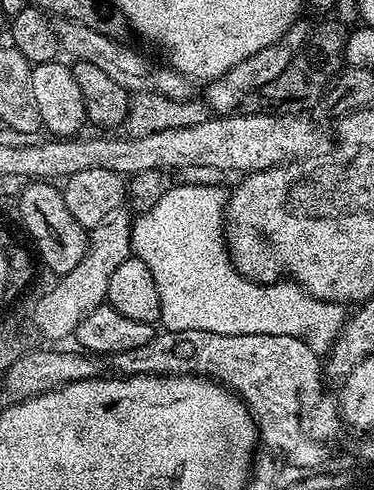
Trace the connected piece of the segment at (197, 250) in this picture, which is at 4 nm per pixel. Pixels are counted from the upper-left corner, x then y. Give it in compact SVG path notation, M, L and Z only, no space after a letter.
M175 184L152 207L152 211L141 214L132 225L132 243L130 244L133 256L139 257L144 263L148 263L148 271L152 271L152 279L156 279L156 291L160 291L160 322L163 330L178 331L212 331L219 335L290 335L295 339L303 340L315 353L319 355L329 354L330 348L336 343L336 339L342 334L342 328L348 320L348 309L345 305L338 305L335 301L317 301L314 296L307 293L297 281L293 279L279 279L269 283L250 281L242 276L234 267L230 259L230 250L224 236L224 206L228 200L227 190L218 185L178 185Z

